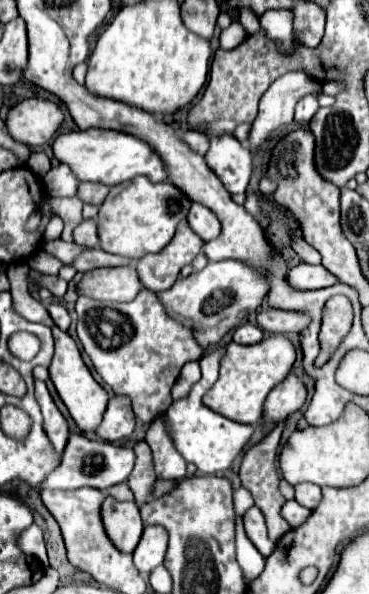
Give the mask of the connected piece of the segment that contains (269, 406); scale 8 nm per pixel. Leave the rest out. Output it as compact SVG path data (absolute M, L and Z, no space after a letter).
M290 372L270 394L268 400L264 402L264 420L270 422L280 422L286 420L290 414L302 408L306 402L308 388L304 380L300 380L294 372Z

